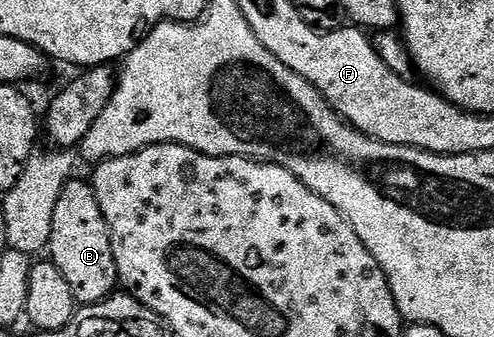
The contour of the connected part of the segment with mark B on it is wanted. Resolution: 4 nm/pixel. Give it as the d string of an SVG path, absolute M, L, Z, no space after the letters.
M75 176L68 184L64 184L64 192L60 192L60 200L56 200L48 258L56 264L56 268L60 268L64 280L68 280L68 288L72 288L75 303L91 306L115 293L119 280L114 259L114 240L104 220L104 212L100 212L93 185L89 181L81 182L80 178Z

